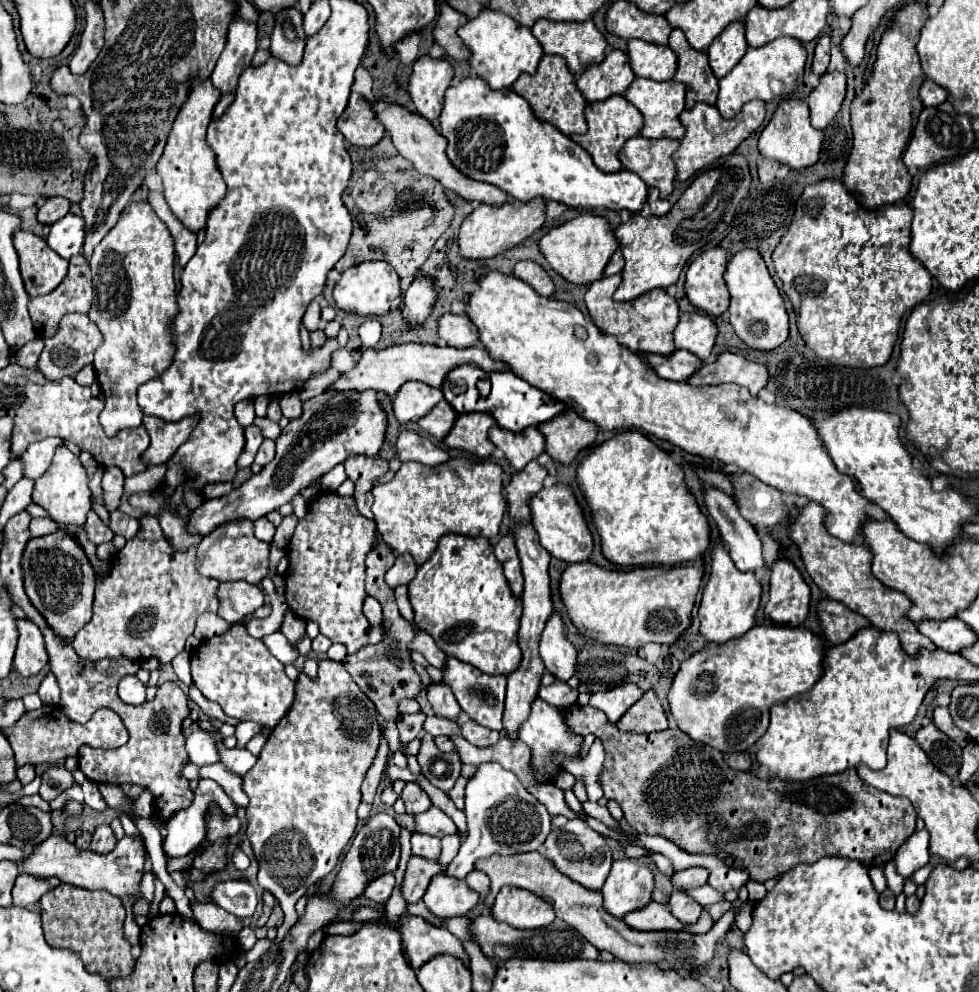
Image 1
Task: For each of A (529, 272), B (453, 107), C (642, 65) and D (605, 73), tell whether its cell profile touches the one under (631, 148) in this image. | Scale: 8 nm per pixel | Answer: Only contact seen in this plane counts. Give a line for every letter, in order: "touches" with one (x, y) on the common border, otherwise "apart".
A: apart
B: touches (637, 175)
C: apart
D: apart

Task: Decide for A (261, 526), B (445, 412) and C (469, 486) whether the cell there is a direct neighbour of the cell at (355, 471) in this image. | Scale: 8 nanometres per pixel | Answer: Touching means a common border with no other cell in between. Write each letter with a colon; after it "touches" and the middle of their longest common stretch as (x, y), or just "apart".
A: apart
B: apart
C: touches (373, 501)

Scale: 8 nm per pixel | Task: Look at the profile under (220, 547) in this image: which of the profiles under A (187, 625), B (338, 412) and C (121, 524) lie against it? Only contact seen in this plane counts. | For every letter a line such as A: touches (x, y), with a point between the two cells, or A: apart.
A: touches (199, 572)
B: touches (226, 523)
C: apart

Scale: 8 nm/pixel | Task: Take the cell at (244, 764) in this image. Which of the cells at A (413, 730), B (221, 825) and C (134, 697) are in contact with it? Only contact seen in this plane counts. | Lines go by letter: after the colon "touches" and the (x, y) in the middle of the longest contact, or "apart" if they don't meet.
A: apart
B: apart
C: apart

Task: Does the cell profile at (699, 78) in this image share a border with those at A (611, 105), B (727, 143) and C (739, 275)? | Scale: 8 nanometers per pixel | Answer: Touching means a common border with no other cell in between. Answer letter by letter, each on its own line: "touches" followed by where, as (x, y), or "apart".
A: apart
B: touches (702, 102)
C: apart

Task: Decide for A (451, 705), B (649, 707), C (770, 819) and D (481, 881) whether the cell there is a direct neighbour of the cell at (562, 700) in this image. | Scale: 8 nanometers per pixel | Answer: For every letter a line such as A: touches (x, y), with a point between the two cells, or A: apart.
A: apart
B: apart
C: touches (568, 706)
D: apart

